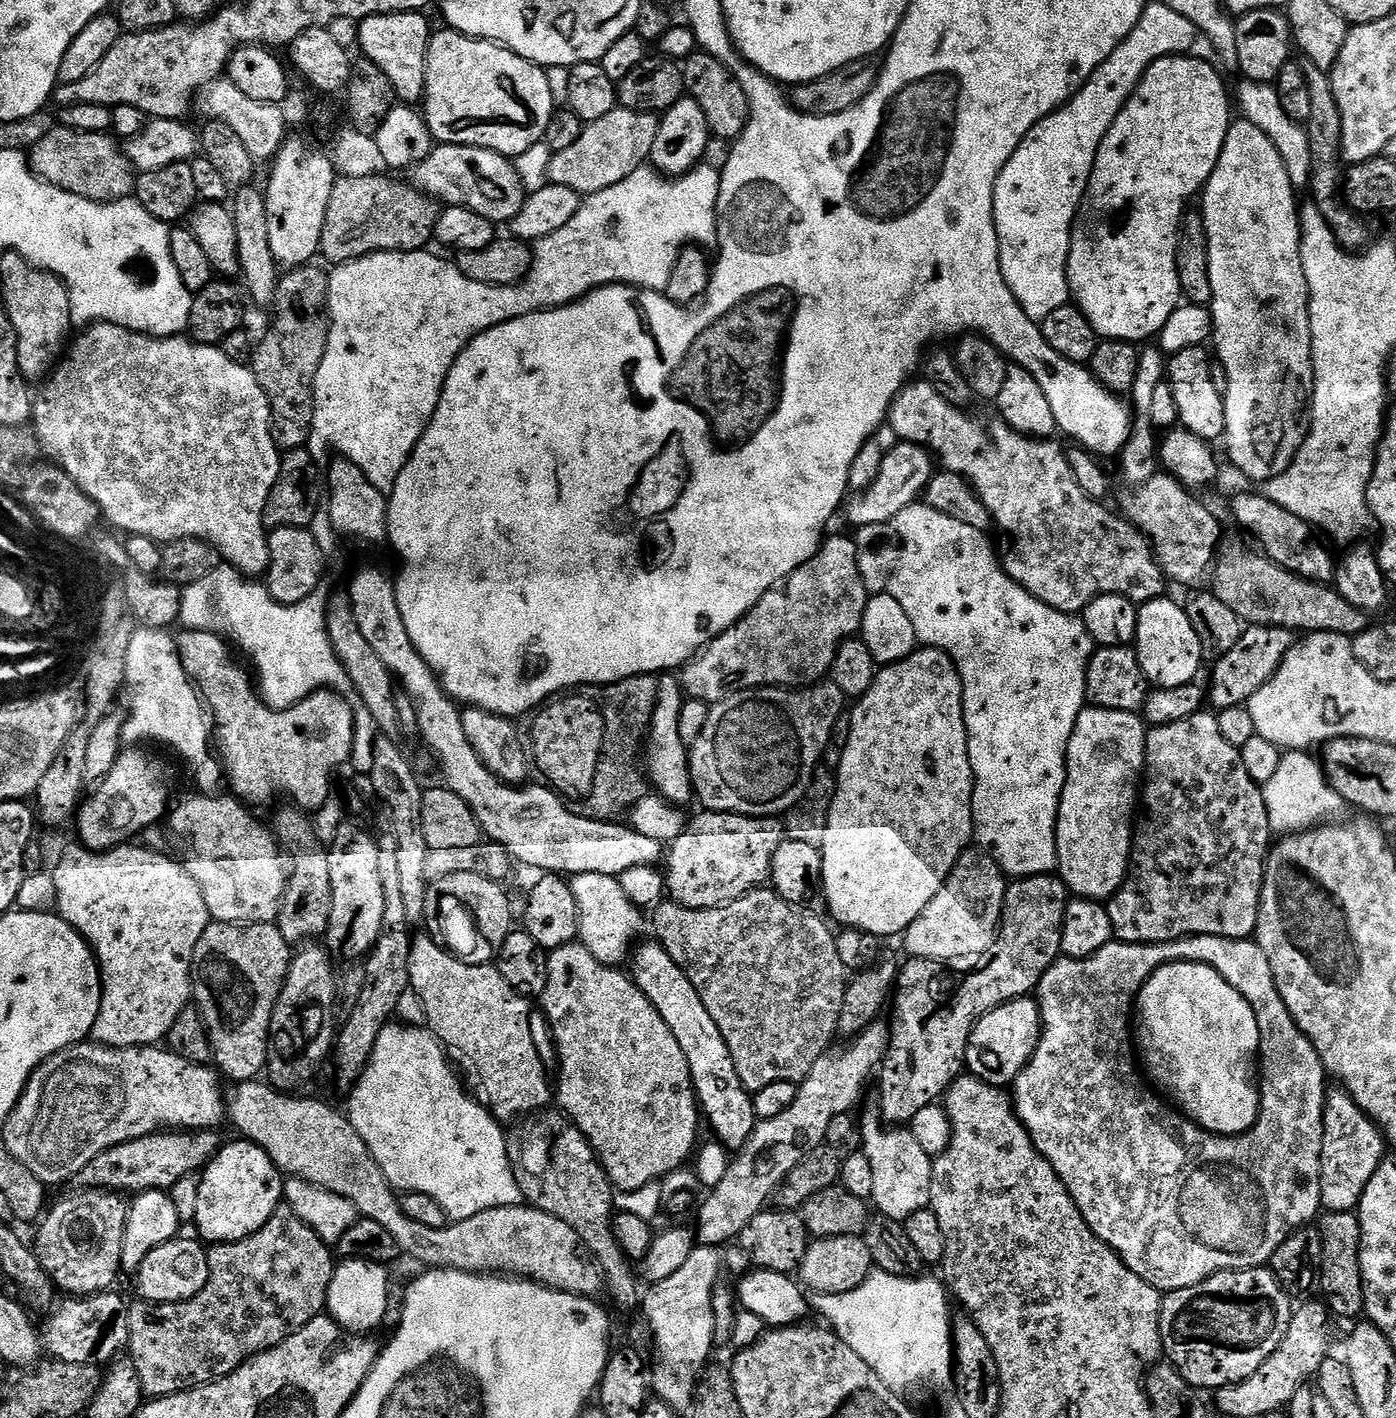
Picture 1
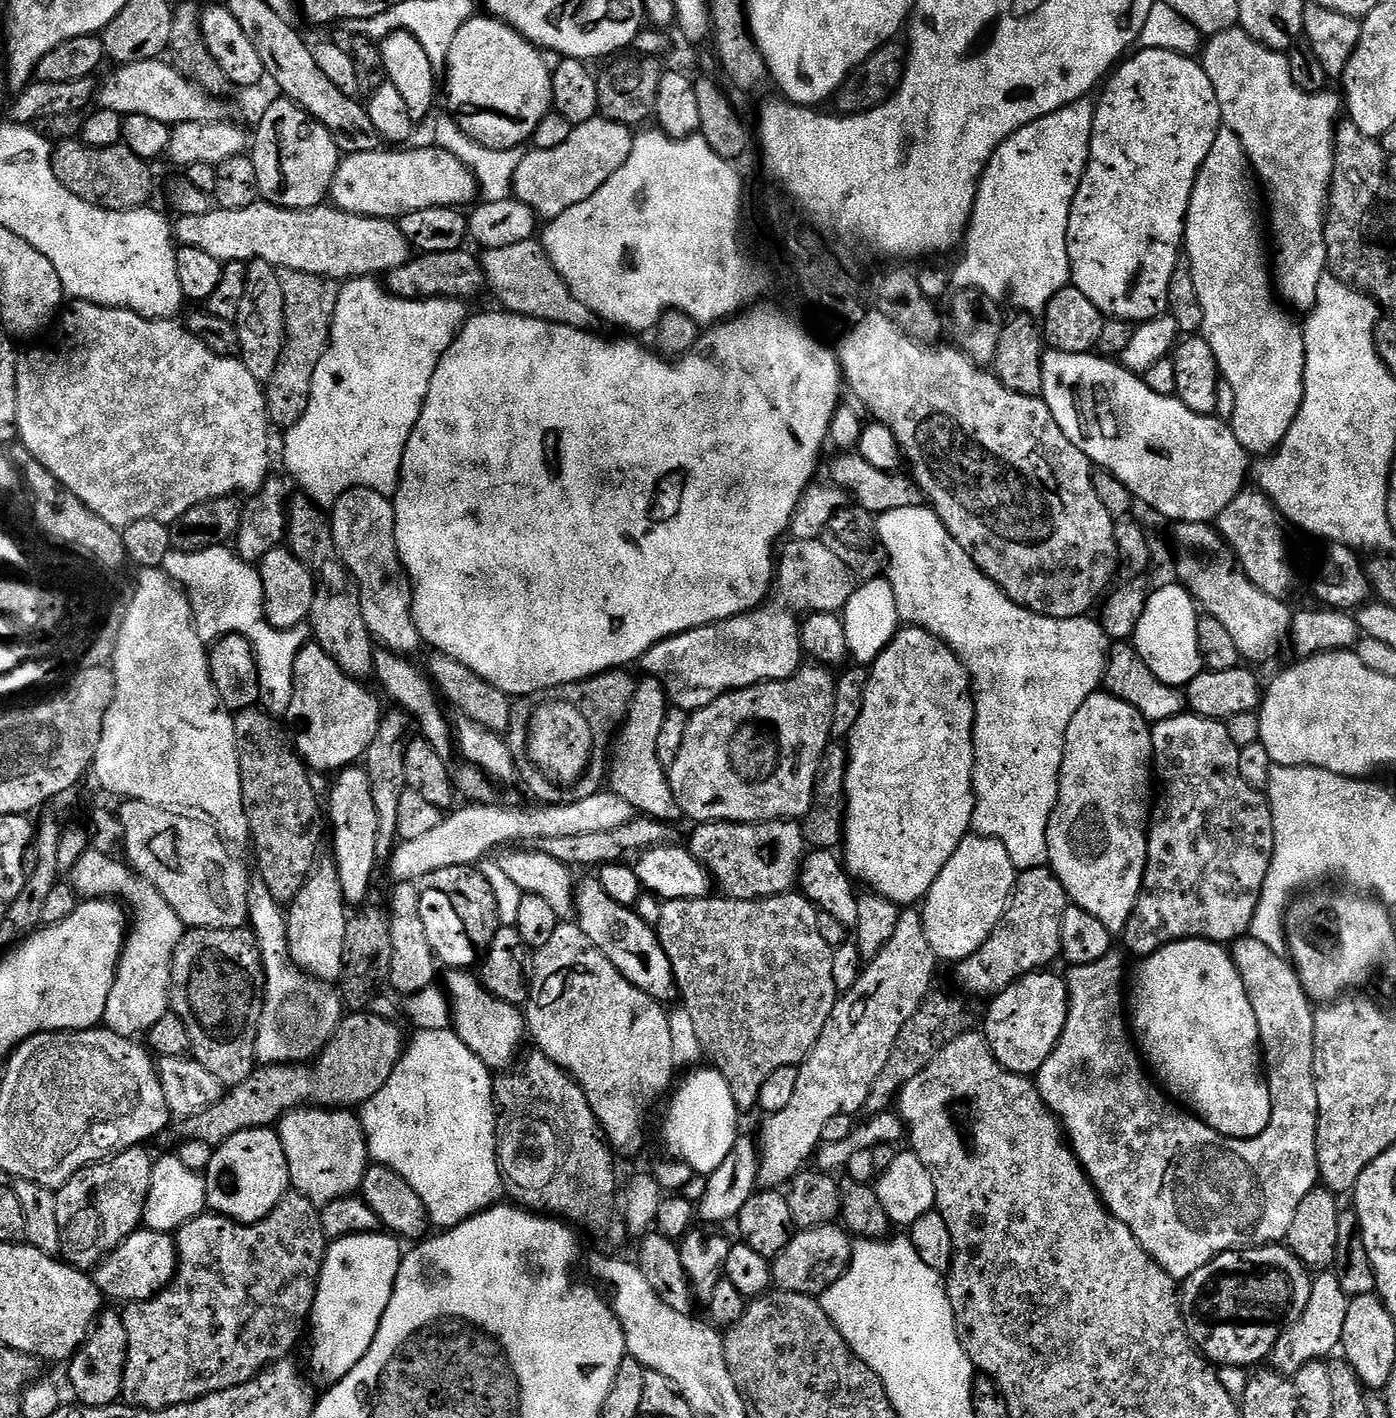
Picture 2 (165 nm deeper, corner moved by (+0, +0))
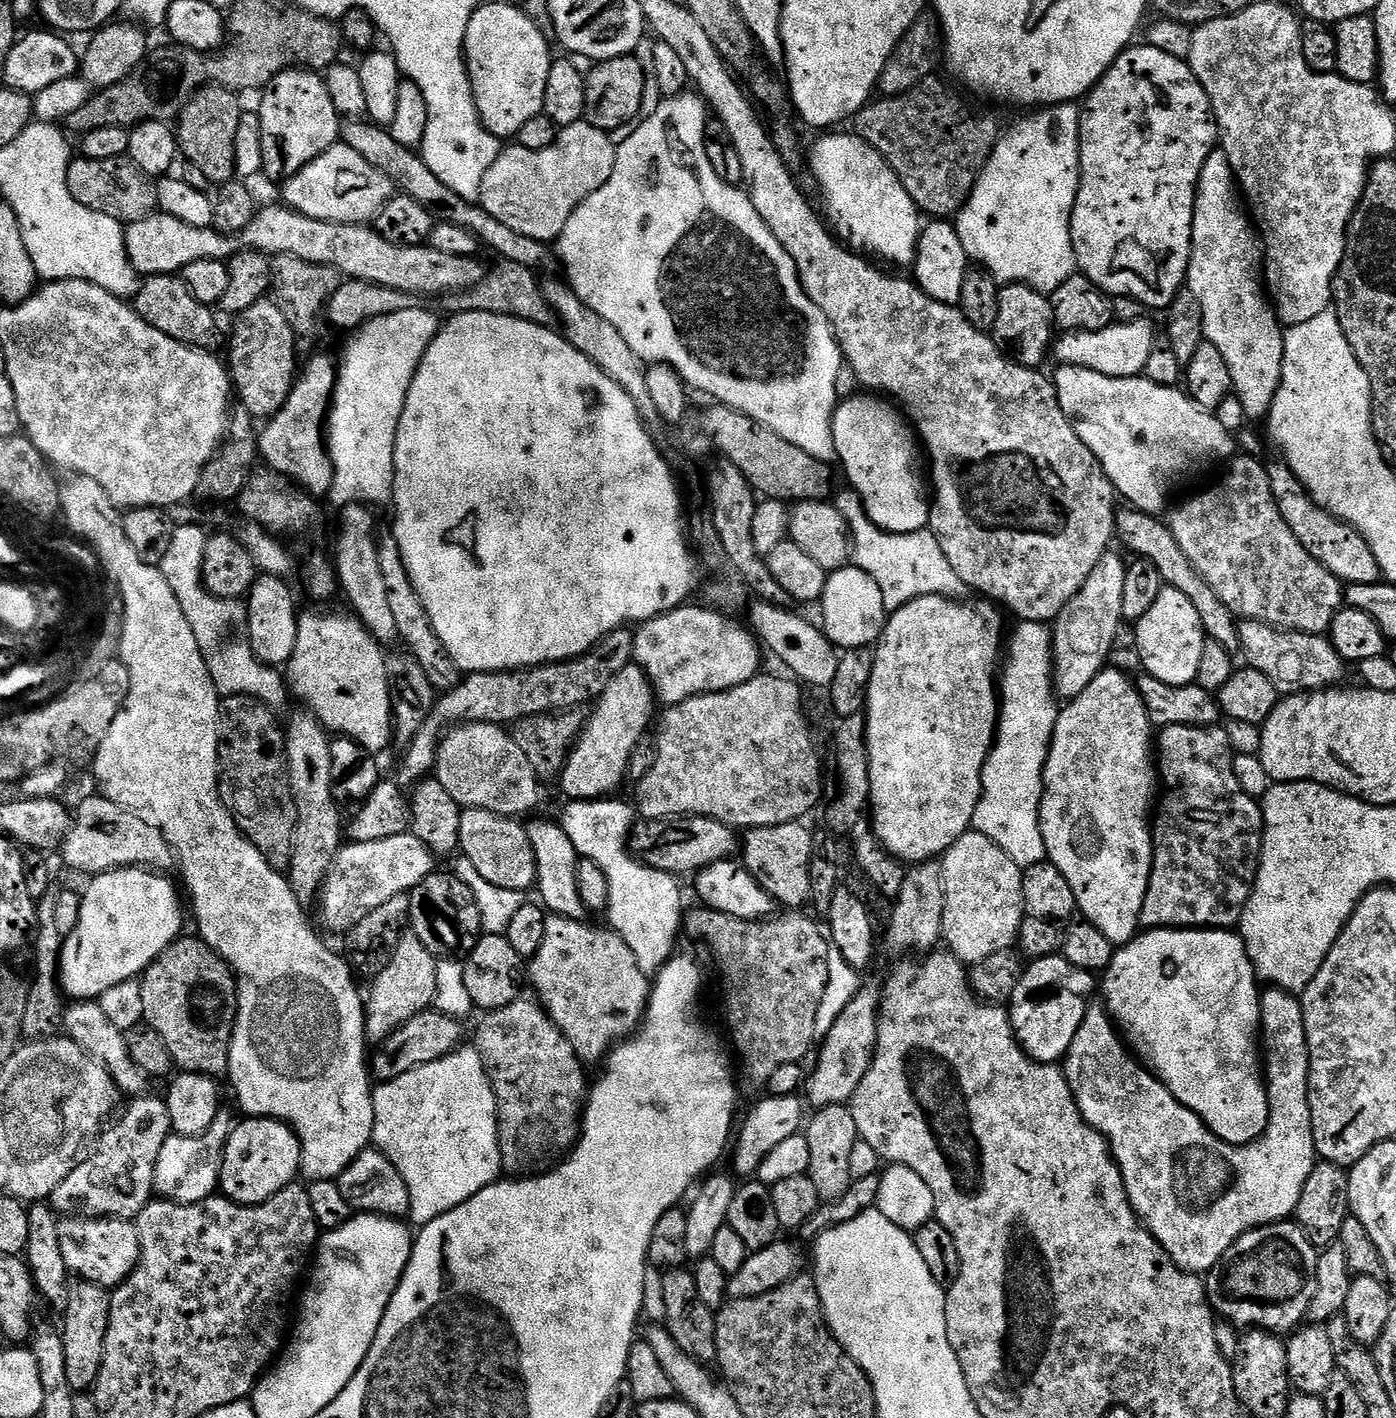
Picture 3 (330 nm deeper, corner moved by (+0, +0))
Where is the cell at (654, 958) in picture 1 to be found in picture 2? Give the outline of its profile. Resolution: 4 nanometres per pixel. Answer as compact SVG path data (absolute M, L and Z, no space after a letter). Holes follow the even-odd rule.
M595 875L575 885L574 920L580 925L582 934L586 934L586 938L590 938L590 942L594 942L594 946L598 946L598 950L602 950L602 954L614 962L614 970L618 970L626 982L638 986L642 994L650 994L650 998L655 1000L669 1002L677 999L674 970L670 966L670 958L666 958L666 950L662 950L662 942L656 936L655 927L644 921L635 907L627 908L614 902L614 898L602 890Z

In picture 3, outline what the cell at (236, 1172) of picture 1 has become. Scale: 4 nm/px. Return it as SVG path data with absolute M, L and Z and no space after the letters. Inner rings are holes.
M244 1118L233 1127L220 1162L219 1191L236 1204L261 1204L278 1194L301 1175L300 1143L292 1128L280 1120Z

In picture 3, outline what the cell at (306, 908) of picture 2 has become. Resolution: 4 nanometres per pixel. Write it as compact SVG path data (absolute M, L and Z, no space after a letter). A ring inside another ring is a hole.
M307 710L299 711L289 718L288 728L286 724L284 732L284 757L288 759L290 790L294 794L294 806L298 810L298 822L294 826L294 854L290 858L286 875L300 903L308 906L311 905L311 900L313 903L317 899L330 866L340 853L342 820L340 824L341 805L332 790L332 740L316 716Z

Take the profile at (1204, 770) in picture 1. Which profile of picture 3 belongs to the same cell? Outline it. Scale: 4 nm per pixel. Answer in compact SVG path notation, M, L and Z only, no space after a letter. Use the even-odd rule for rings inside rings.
M1170 726L1158 732L1158 780L1162 785L1162 795L1154 808L1152 820L1152 869L1146 898L1142 902L1140 927L1144 930L1154 928L1183 928L1185 930L1232 930L1239 925L1242 910L1256 885L1256 875L1260 869L1260 851L1264 845L1264 810L1257 797L1246 794L1234 778L1234 762L1227 730L1224 726Z

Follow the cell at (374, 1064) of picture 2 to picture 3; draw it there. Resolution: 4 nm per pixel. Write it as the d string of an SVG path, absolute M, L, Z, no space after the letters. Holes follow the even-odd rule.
M435 1010L422 1014L414 1014L410 1022L394 1030L379 1045L380 1048L371 1053L370 1072L377 1081L393 1080L418 1066L426 1066L426 1062L438 1062L438 1058L446 1058L446 1054L461 1047L464 1028L455 1016L447 1016Z

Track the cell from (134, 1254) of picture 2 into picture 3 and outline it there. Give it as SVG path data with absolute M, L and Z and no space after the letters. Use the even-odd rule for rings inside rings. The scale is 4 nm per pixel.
M68 1216L61 1219L58 1226L58 1246L62 1246L62 1258L66 1258L66 1266L73 1277L89 1280L109 1290L118 1287L140 1261L140 1239L136 1225L131 1220Z

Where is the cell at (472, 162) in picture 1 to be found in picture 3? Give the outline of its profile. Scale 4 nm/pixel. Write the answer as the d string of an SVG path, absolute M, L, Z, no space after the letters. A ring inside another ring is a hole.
M338 142L326 154L314 158L296 176L283 181L283 203L295 212L306 214L306 218L329 220L339 224L367 225L394 195L394 185L382 170L370 166L358 150L352 150L346 143Z

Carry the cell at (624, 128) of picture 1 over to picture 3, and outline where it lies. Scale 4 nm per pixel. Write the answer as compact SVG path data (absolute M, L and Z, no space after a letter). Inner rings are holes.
M581 122L563 129L557 135L556 140L550 146L546 146L546 150L526 150L519 146L505 147L501 151L500 157L492 163L490 170L486 170L486 178L482 178L482 190L478 197L480 207L486 210L486 214L494 214L494 218L498 218L498 222L502 222L502 226L510 226L510 230L518 230L518 234L526 234L526 238L534 238L545 242L555 241L566 226L566 222L574 214L576 207L582 202L586 202L586 198L590 198L590 194L594 194L594 190L598 190L602 186L606 186L606 178L610 178L610 170L614 170L614 162L616 161L616 144L613 137L607 132L598 130L594 126L590 126L587 122Z

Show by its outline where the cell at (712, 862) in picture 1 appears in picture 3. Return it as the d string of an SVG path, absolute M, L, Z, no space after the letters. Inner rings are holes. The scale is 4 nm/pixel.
M800 822L790 824L779 824L778 826L766 826L765 828L749 828L742 836L742 863L753 878L770 894L777 905L788 910L803 909L803 904L807 905L811 901L810 894L810 854L814 843L813 833L804 829L805 825Z

